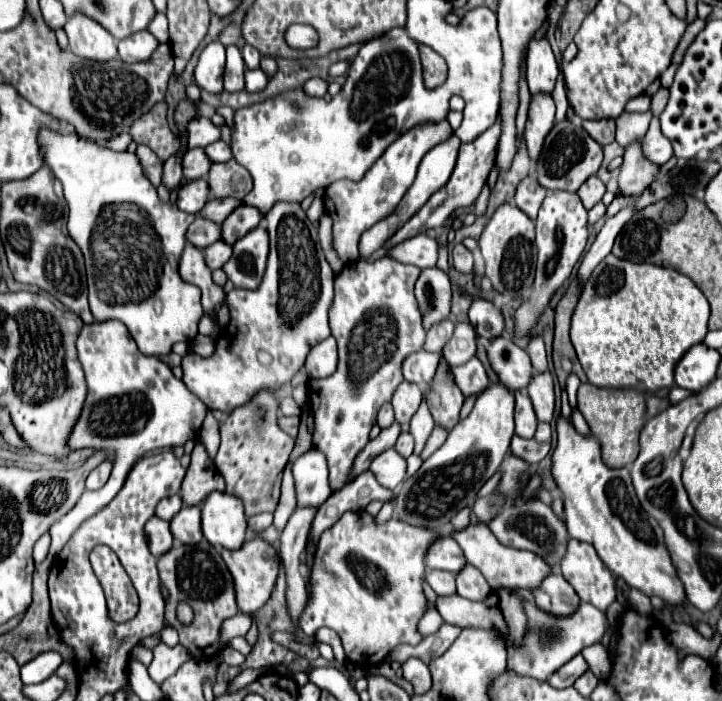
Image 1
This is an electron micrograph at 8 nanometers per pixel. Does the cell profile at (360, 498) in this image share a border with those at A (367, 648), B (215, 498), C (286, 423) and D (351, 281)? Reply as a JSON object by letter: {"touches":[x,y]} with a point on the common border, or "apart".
{"A":{"touches":[335,522]},"B":"apart","C":"apart","D":{"touches":[342,487]}}

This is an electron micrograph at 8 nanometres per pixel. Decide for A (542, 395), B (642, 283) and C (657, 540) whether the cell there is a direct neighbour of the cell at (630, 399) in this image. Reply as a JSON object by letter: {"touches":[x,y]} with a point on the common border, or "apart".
{"A":"apart","B":{"touches":[617,387]},"C":{"touches":[601,456]}}

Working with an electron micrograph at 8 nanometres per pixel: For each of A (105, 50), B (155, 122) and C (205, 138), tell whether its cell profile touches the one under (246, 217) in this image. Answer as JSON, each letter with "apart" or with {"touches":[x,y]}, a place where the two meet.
{"A":"apart","B":"apart","C":"apart"}

